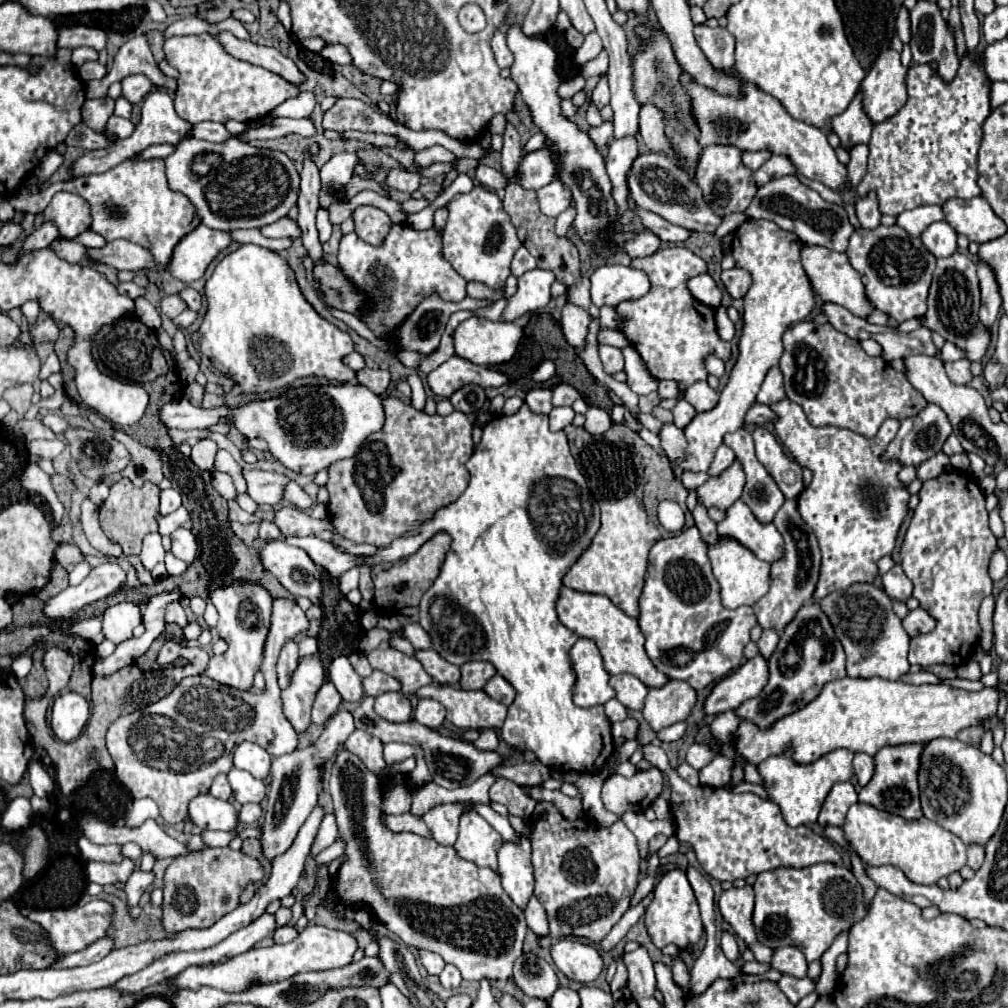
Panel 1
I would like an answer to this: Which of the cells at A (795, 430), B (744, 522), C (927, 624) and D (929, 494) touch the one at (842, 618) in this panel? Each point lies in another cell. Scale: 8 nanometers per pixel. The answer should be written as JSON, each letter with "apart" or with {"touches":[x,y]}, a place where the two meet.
{"A":{"touches":[844,588]},"B":"apart","C":{"touches":[904,629]},"D":{"touches":[908,651]}}

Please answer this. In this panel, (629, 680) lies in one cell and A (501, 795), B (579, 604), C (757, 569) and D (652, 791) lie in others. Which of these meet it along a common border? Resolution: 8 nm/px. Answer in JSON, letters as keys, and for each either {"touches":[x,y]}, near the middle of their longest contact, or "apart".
{"A":"apart","B":{"touches":[634,676]},"C":"apart","D":"apart"}

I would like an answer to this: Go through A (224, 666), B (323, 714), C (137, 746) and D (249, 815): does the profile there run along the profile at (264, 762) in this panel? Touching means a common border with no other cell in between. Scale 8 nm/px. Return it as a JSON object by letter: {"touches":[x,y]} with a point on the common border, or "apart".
{"A":"apart","B":"apart","C":{"touches":[258,746]},"D":"apart"}

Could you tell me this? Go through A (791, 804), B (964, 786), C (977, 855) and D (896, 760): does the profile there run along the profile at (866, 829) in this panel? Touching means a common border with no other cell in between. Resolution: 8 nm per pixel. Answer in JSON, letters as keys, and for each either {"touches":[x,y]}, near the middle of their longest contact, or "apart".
{"A":"apart","B":{"touches":[946,829]},"C":{"touches":[966,856]},"D":{"touches":[890,812]}}

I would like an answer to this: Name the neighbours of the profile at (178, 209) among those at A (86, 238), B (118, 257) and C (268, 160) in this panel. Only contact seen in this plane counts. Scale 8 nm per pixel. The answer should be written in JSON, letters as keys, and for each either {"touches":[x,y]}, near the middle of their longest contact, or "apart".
{"A":{"touches":[98,234]},"B":{"touches":[140,246]},"C":{"touches":[179,192]}}

